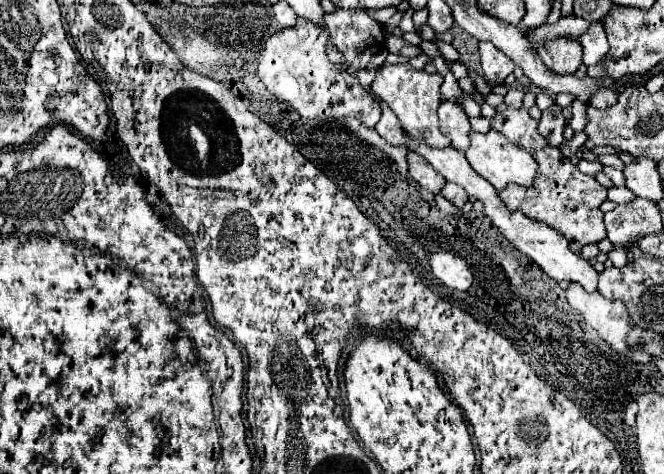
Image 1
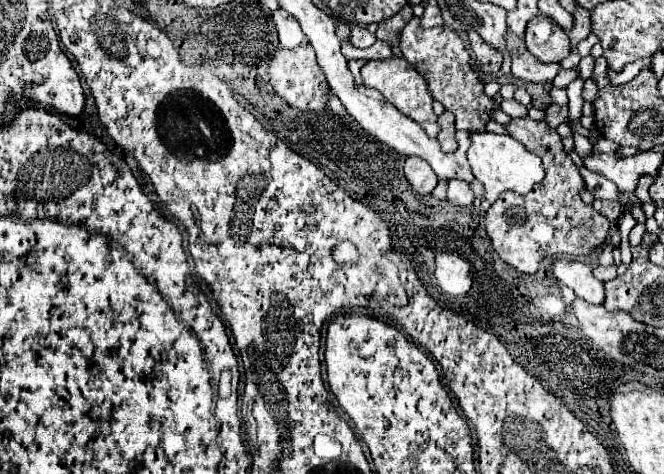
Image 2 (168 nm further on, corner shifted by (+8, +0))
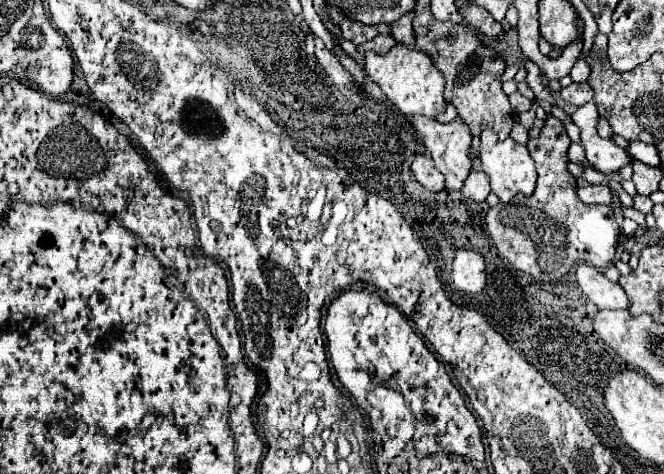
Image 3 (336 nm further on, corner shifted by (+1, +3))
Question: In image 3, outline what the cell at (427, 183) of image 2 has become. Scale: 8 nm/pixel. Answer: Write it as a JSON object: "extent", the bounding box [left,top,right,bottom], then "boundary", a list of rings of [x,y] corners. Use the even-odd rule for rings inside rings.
{"extent":[411,155,445,193],"boundary":[[[417,155],[415,161],[413,161],[413,165],[411,165],[411,169],[413,169],[415,179],[423,187],[427,187],[429,191],[435,191],[437,193],[437,191],[441,191],[445,187],[443,175],[441,175],[441,171],[435,169],[431,155]]]}

